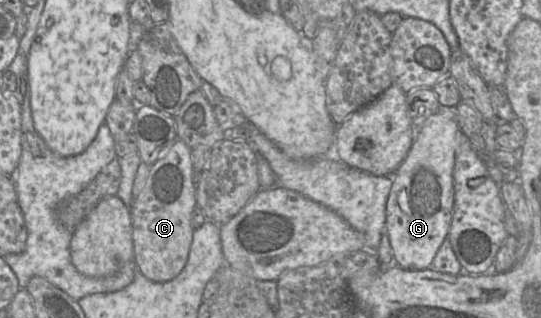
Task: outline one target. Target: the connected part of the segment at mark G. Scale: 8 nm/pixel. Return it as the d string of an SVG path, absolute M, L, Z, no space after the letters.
M441 106L422 125L416 127L411 147L392 175L392 186L386 201L386 227L393 252L394 264L403 269L428 269L447 237L454 206L452 171L454 167L455 137L459 131L454 109Z

